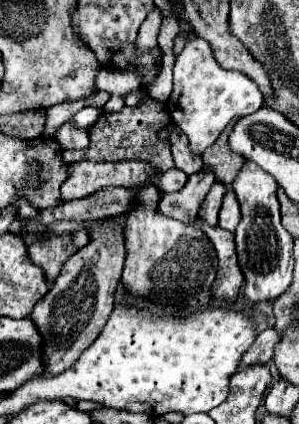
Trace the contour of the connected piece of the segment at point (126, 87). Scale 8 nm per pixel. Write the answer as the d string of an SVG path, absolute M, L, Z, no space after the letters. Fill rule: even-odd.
M101 69L95 79L95 89L99 91L109 91L113 93L113 103L115 103L115 113L123 109L123 93L139 89L139 75L137 73L119 73L119 71L107 71Z

